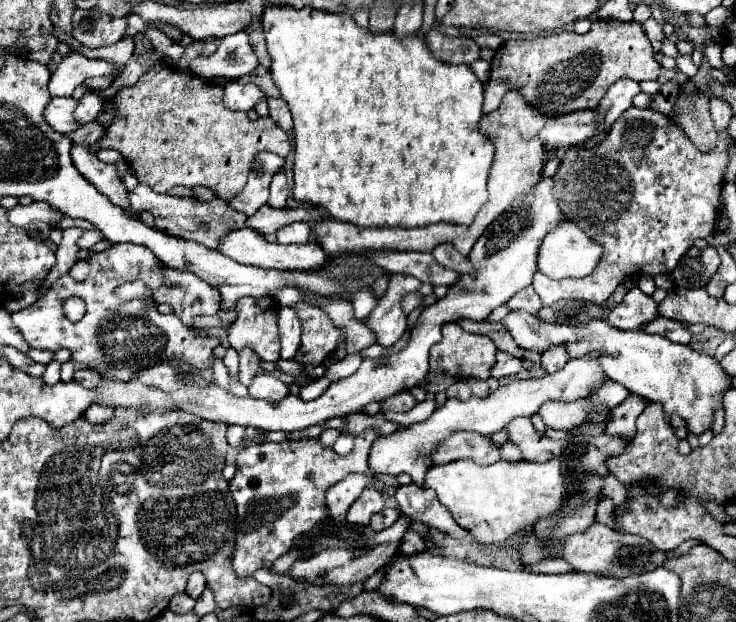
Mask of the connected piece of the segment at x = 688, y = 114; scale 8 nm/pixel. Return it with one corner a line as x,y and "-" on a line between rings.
700,91
696,101
690,101
690,93
682,93
678,97
676,113
672,113
672,119
684,129
684,133
698,149
710,151
716,147
718,133
710,119
708,99

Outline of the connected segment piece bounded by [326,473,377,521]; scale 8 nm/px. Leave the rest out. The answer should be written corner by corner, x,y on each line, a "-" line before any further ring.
356,473
356,475
344,477
344,481
338,481
326,493
326,505
328,505
330,515
334,519
338,519
338,521
344,521
348,507
360,497
360,493
364,491
364,487
374,480
377,481
377,478

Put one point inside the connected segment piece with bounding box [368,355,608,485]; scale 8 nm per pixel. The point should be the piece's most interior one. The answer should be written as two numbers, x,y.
408,450

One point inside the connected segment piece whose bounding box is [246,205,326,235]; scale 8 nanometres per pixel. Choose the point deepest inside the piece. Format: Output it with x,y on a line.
266,220

